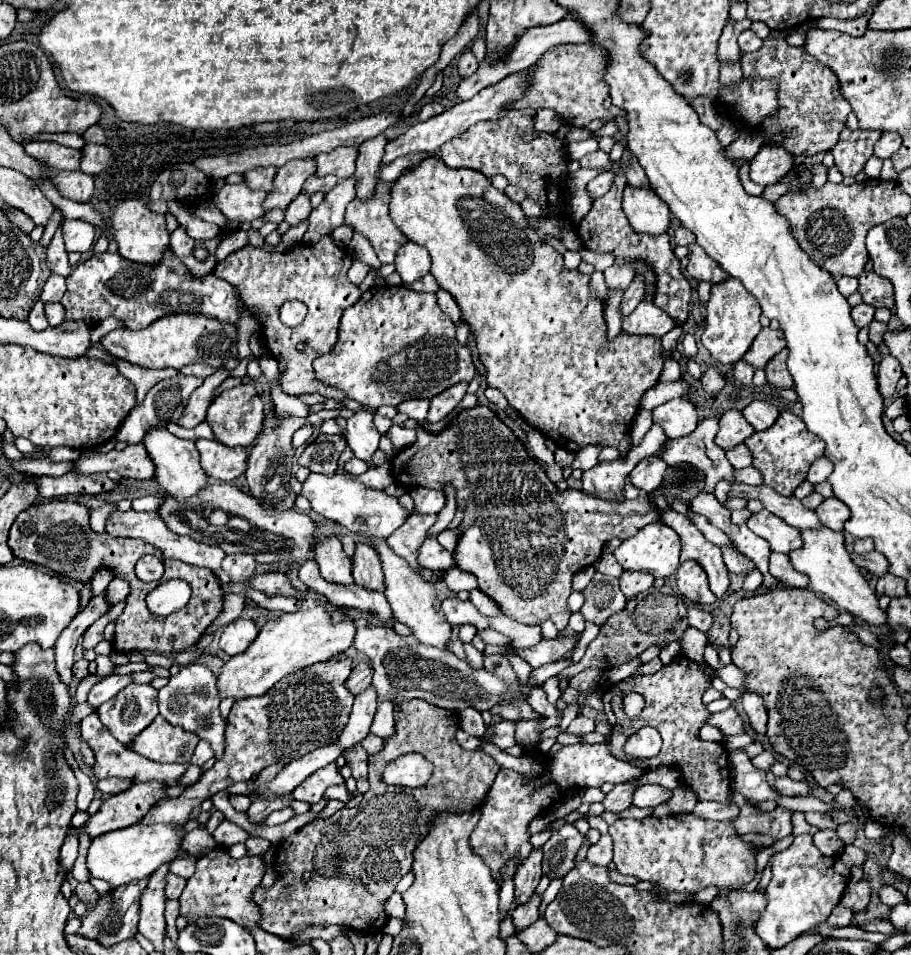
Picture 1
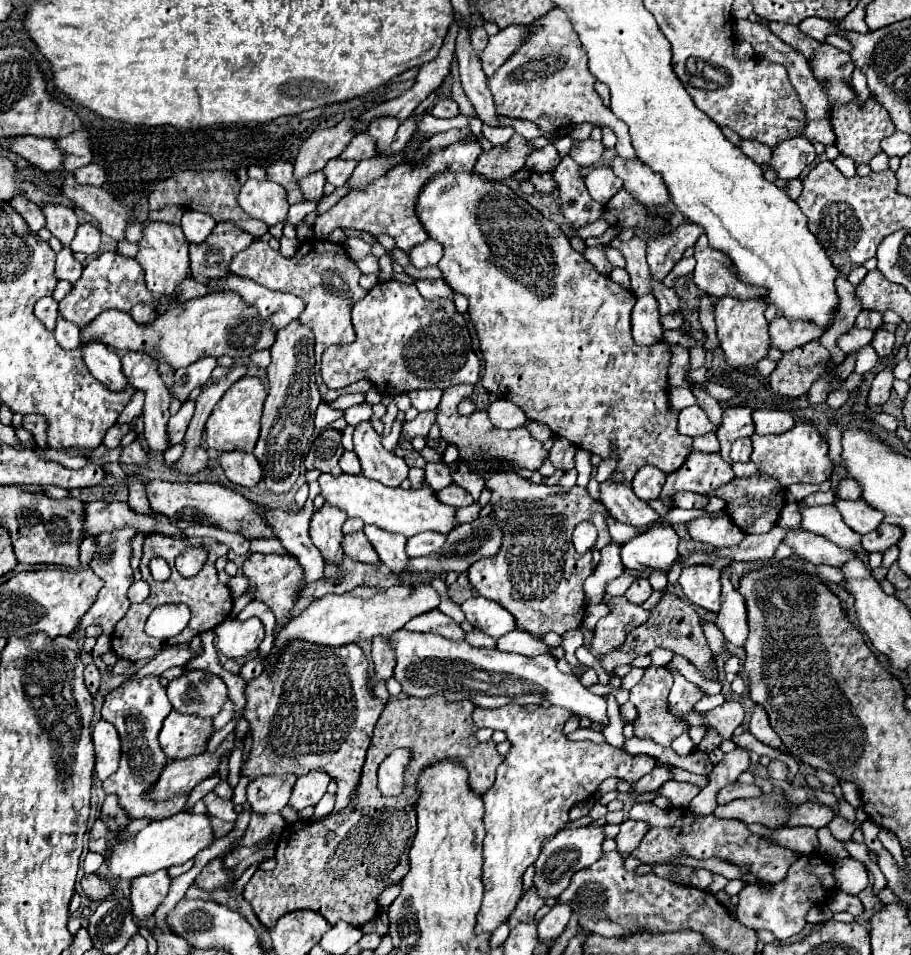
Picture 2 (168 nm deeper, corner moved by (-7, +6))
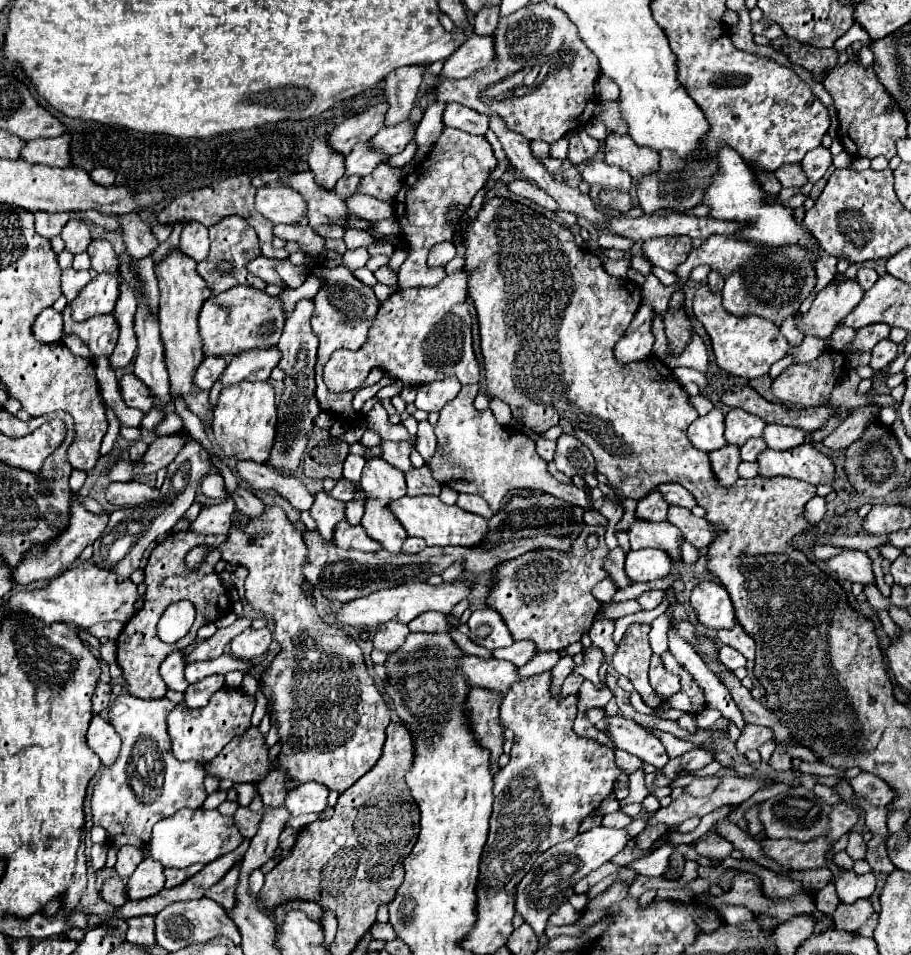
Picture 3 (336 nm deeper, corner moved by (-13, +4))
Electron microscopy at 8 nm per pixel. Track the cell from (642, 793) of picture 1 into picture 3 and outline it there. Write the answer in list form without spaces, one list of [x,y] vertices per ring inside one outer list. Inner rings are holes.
[[[710,776],[710,778],[694,778],[694,782],[686,788],[672,788],[672,798],[678,798],[682,794],[692,794],[692,796],[708,796],[710,792],[714,792],[714,788],[718,788],[718,776]]]

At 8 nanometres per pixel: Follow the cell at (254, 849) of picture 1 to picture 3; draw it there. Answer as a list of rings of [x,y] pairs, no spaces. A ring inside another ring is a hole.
[[[236,864],[218,884],[214,884],[212,888],[208,888],[204,896],[212,898],[212,900],[218,902],[222,908],[230,910],[230,908],[234,906],[234,902],[236,902],[234,890],[236,890],[236,882],[238,882],[238,870],[240,870],[240,864]]]

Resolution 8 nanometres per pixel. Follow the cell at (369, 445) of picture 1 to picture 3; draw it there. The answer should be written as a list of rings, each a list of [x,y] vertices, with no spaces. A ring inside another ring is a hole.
[[[374,458],[370,462],[366,462],[366,468],[362,472],[362,480],[360,480],[360,490],[364,490],[366,494],[366,510],[362,516],[362,526],[364,530],[382,544],[382,548],[390,550],[390,552],[400,552],[402,550],[402,542],[406,540],[406,530],[402,528],[402,524],[398,522],[398,518],[390,512],[390,504],[398,498],[402,498],[406,494],[406,480],[404,480],[404,472],[392,468],[388,462],[384,462],[382,458]]]

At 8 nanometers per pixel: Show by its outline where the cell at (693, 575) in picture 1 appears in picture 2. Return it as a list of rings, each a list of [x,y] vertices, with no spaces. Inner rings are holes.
[[[706,564],[686,566],[680,576],[680,586],[692,604],[710,612],[720,610],[720,570]]]

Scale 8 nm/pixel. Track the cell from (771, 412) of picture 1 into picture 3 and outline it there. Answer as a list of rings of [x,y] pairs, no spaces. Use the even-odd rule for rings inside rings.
[[[768,424],[764,428],[764,440],[768,448],[772,450],[790,450],[790,448],[800,446],[806,440],[806,432],[800,428],[792,428],[792,426]]]

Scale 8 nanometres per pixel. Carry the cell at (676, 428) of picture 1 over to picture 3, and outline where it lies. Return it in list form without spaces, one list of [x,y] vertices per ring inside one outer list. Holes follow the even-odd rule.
[[[714,408],[706,416],[700,416],[698,420],[694,420],[690,424],[688,438],[696,448],[700,448],[704,452],[714,452],[714,450],[726,446],[726,440],[724,440],[724,414],[718,408]]]

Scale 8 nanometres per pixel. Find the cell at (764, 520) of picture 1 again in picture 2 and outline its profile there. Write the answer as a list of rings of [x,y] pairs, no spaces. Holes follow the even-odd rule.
[[[790,528],[782,542],[788,544],[794,554],[798,554],[800,558],[804,558],[812,564],[842,566],[846,560],[854,558],[852,552],[848,552],[848,550],[836,546],[834,542],[828,542],[828,538],[812,534],[804,528]]]

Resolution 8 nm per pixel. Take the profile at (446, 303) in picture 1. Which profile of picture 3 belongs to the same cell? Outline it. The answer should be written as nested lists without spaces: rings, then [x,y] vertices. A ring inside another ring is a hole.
[[[444,126],[434,148],[428,158],[404,178],[402,188],[396,198],[406,198],[406,202],[394,202],[394,216],[402,226],[402,236],[410,246],[410,254],[406,264],[402,264],[398,272],[398,288],[414,288],[414,286],[436,286],[446,276],[444,268],[430,268],[426,264],[428,252],[434,244],[442,240],[452,240],[454,224],[458,216],[448,220],[448,212],[454,208],[458,214],[464,212],[476,192],[484,186],[490,172],[496,168],[498,160],[492,152],[492,146],[484,136],[472,136],[458,128]]]

